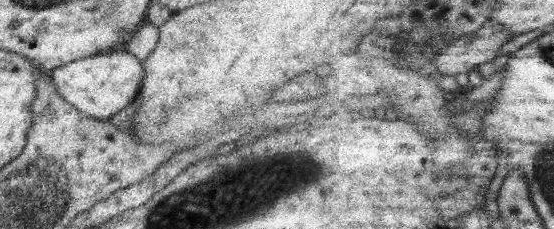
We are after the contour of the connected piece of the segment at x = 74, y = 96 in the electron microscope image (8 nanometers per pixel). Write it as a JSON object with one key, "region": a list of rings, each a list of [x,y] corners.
{"region":[[[109,50],[91,58],[69,62],[49,73],[59,94],[76,110],[97,120],[111,119],[138,96],[145,70],[139,58],[126,50]]]}

